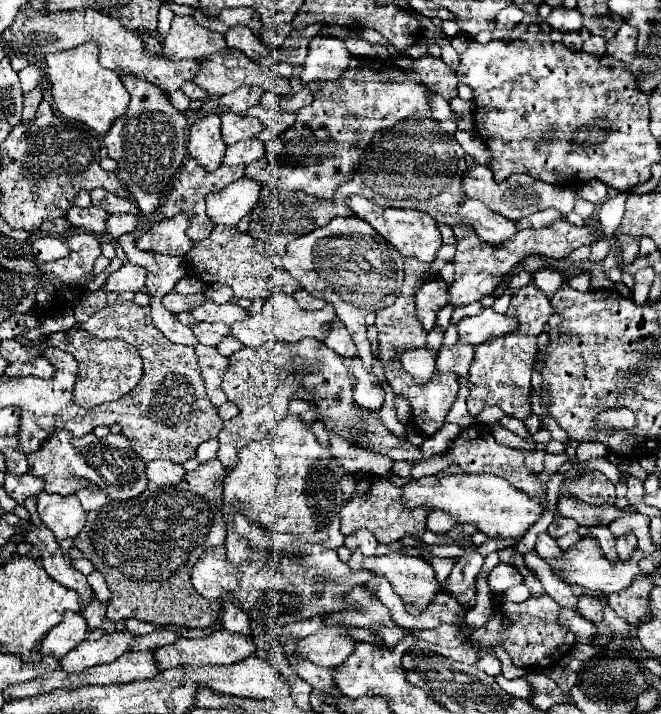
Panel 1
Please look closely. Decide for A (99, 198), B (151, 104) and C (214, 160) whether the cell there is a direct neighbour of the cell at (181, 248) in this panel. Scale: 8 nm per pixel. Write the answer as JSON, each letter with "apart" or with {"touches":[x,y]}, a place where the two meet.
{"A":"apart","B":{"touches":[147,225]},"C":"apart"}

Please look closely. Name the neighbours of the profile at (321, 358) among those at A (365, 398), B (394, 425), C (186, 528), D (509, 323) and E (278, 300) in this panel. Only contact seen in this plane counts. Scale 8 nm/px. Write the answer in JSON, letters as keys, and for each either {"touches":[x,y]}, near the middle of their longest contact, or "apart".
{"A":{"touches":[354,379]},"B":{"touches":[388,429]},"C":{"touches":[223,463]},"D":"apart","E":{"touches":[284,341]}}

